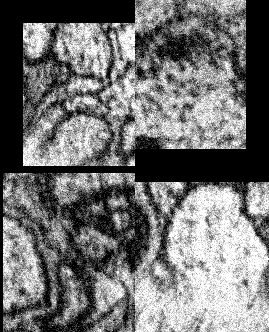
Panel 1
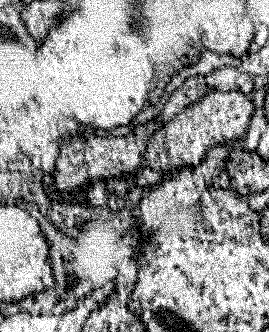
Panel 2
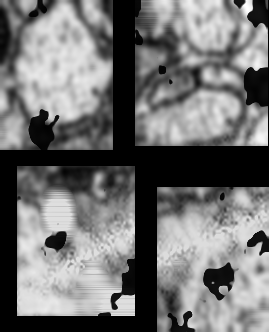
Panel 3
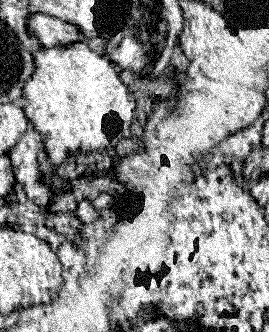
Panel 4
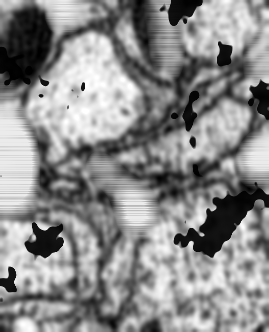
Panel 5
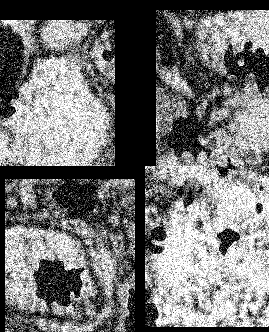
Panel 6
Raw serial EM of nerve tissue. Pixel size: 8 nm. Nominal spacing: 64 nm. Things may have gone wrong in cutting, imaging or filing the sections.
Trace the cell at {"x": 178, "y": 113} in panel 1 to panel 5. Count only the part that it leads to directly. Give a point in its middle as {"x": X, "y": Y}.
{"x": 203, "y": 281}

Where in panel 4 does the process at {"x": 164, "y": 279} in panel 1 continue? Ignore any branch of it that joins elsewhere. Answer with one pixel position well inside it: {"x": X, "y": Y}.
{"x": 24, "y": 159}

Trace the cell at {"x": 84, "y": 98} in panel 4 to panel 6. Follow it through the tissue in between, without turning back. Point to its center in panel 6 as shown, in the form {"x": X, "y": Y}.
{"x": 57, "y": 120}

